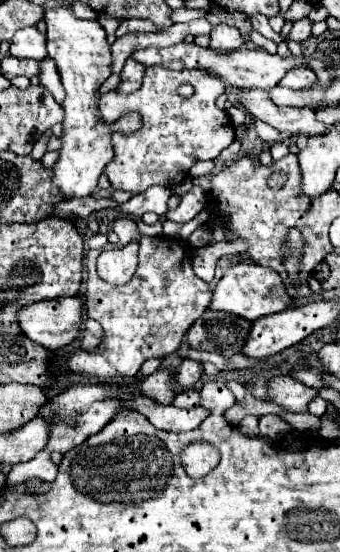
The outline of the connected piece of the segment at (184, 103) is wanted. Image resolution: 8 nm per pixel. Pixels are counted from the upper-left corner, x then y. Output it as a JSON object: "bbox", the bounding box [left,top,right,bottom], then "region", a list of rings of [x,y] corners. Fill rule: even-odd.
{"bbox":[99,69,235,195],"region":[[[147,69],[141,87],[131,93],[131,95],[121,95],[121,93],[105,93],[99,99],[99,115],[105,123],[117,121],[125,111],[139,111],[143,117],[143,127],[137,133],[131,135],[121,135],[113,133],[113,159],[107,163],[105,173],[111,181],[113,189],[129,191],[133,195],[143,193],[145,189],[159,185],[159,187],[175,187],[185,179],[185,171],[189,173],[191,165],[197,161],[205,159],[215,159],[223,149],[227,149],[235,141],[235,129],[231,125],[231,119],[223,109],[215,105],[215,99],[225,91],[225,83],[219,77],[209,77],[209,73],[201,73],[199,69],[195,71],[171,71],[171,69]],[[181,83],[191,83],[195,93],[189,99],[183,99],[177,95],[177,87]]]}

